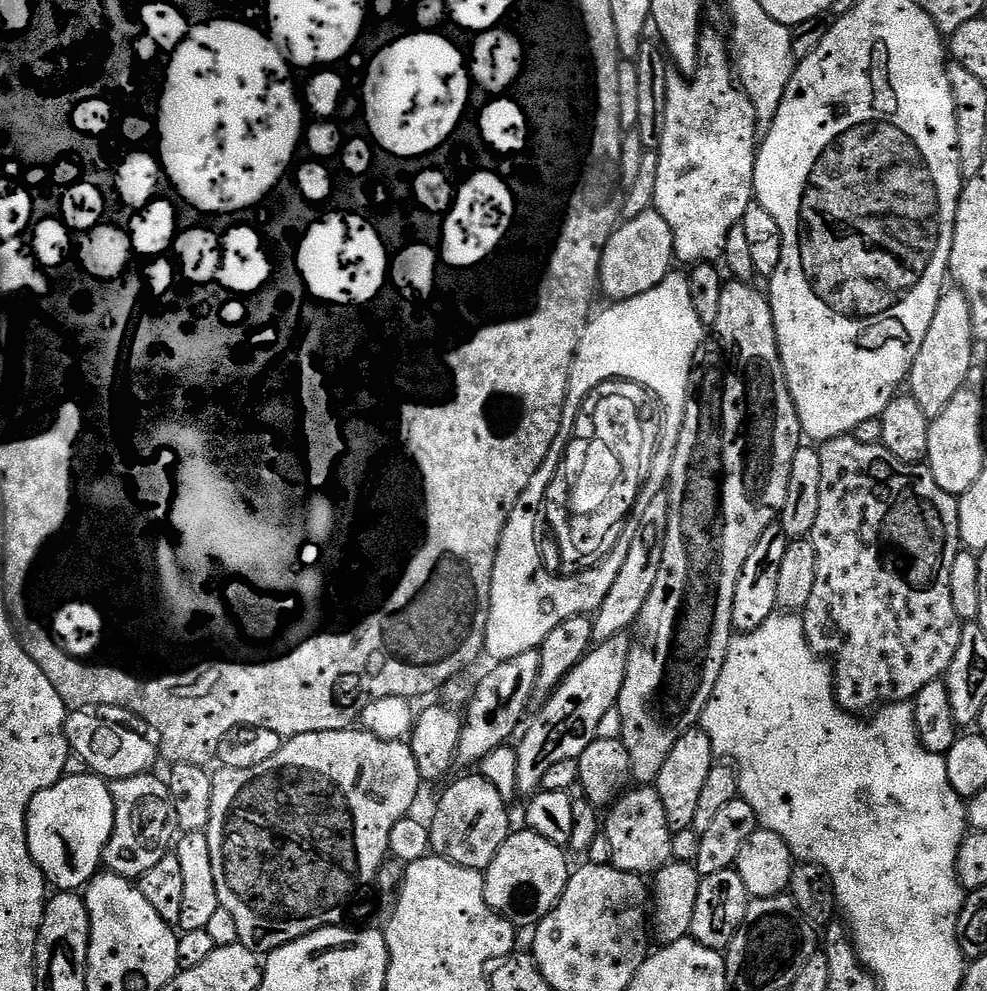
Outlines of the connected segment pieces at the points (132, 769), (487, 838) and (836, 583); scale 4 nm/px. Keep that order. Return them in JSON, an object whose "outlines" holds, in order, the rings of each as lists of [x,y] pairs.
{"outlines":[[[[72,710],[67,713],[65,718],[64,736],[68,740],[71,748],[71,755],[81,760],[85,764],[87,771],[93,776],[101,776],[103,780],[125,780],[142,776],[153,771],[152,768],[158,761],[158,748],[151,739],[147,740],[140,732],[131,732],[128,728],[111,728],[104,720],[99,720],[99,715],[93,714],[88,710]]],[[[464,776],[461,780],[456,780],[440,796],[440,801],[436,804],[436,813],[430,821],[431,851],[440,856],[443,860],[454,862],[463,868],[474,868],[483,870],[488,868],[490,862],[494,860],[494,854],[506,842],[510,835],[508,828],[508,808],[509,801],[505,800],[503,791],[496,788],[484,776]]],[[[851,435],[840,436],[836,440],[825,440],[818,451],[822,462],[822,478],[818,490],[818,514],[810,533],[810,539],[816,555],[816,581],[810,594],[810,602],[803,609],[802,616],[807,627],[816,632],[836,631],[844,639],[844,648],[836,666],[834,679],[834,699],[843,711],[849,714],[861,714],[867,708],[887,706],[893,702],[908,702],[930,683],[939,681],[945,675],[960,645],[962,631],[961,617],[956,614],[950,590],[950,570],[954,566],[954,558],[958,551],[960,539],[960,523],[958,522],[959,499],[951,496],[938,482],[934,482],[932,471],[923,463],[904,464],[895,460],[887,448],[879,442],[863,444],[860,440],[852,440]]]]}

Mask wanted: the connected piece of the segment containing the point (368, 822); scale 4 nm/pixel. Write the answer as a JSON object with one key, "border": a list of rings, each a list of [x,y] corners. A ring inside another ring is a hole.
{"border":[[[365,730],[342,732],[311,732],[285,739],[272,766],[296,764],[300,772],[312,772],[322,780],[336,784],[344,798],[348,816],[354,816],[354,826],[346,844],[356,844],[364,878],[375,885],[384,855],[388,856],[390,832],[400,819],[407,817],[416,804],[422,781],[414,762],[411,743],[404,740],[380,740]]]}

